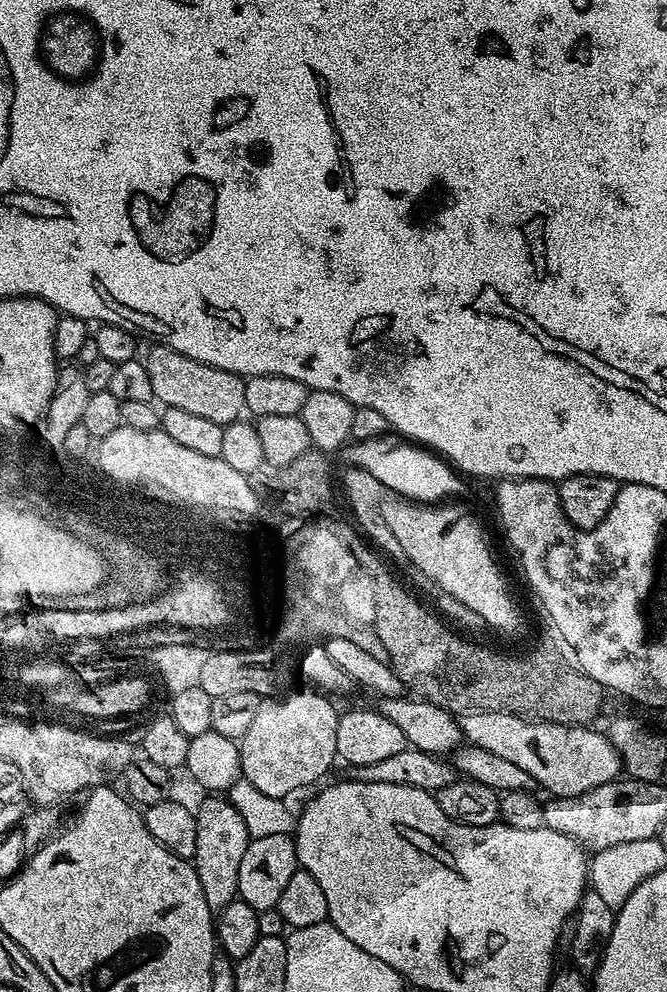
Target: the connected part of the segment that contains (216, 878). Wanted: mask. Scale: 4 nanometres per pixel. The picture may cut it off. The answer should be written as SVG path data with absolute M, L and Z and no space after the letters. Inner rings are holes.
M212 794L195 809L198 826L198 846L194 857L194 867L198 874L198 882L202 882L202 894L206 894L206 902L213 914L219 914L232 900L238 896L238 866L242 866L242 858L246 855L249 834L246 822L232 805L231 800Z

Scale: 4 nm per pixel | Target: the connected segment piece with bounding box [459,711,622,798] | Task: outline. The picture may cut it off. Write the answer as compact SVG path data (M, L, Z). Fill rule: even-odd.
M470 712L459 719L460 732L468 744L486 749L490 754L498 754L521 770L526 770L530 778L536 780L541 789L552 792L553 797L581 796L606 782L617 779L622 772L622 761L616 748L603 731L595 732L592 726L574 724L548 724L545 720L525 720L523 716L515 716L509 712Z

